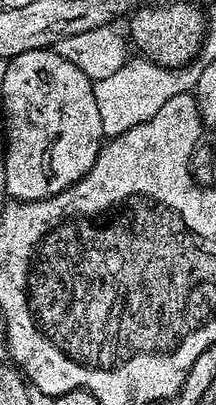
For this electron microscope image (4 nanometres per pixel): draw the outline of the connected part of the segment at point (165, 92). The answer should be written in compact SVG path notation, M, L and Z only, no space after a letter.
M147 60L140 62L125 61L124 65L114 72L114 76L106 76L106 80L95 83L94 89L98 100L98 116L102 116L102 132L105 136L115 136L134 128L134 124L142 124L170 100L170 96L187 94L195 87L200 66L189 64L179 70L167 70Z

